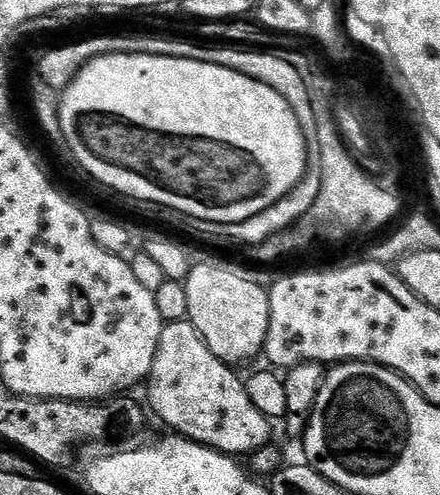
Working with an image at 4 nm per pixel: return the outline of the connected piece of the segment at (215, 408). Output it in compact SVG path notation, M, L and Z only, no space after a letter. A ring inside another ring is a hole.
M189 321L184 322L167 322L163 328L163 332L159 336L159 348L155 352L155 364L151 368L147 379L147 387L149 386L149 406L148 409L157 413L157 418L161 422L166 422L170 426L170 431L176 432L182 438L189 438L193 442L199 443L200 446L209 446L212 450L218 450L221 454L230 456L251 456L256 450L261 450L264 446L270 445L273 434L274 423L267 416L263 416L263 412L259 412L259 408L255 408L255 404L251 404L251 396L247 396L247 388L245 387L242 375L237 375L232 365L223 360L219 360L219 356L215 356L215 352L211 352L211 348L207 348L207 344L203 340L203 336L199 336L199 332Z

